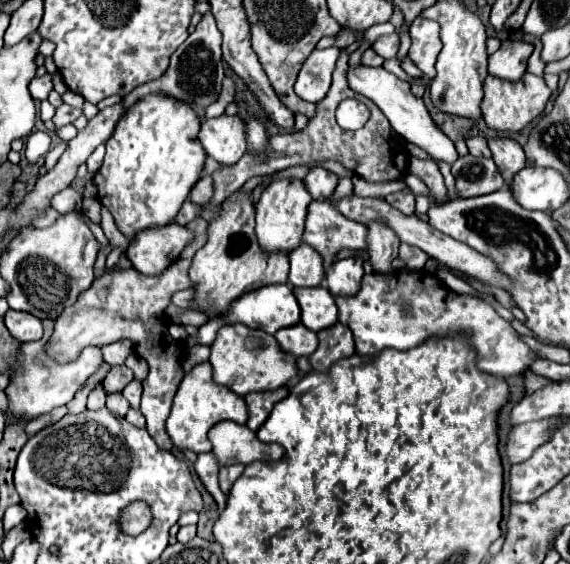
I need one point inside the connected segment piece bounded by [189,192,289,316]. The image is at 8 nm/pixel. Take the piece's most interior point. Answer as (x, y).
(231, 263)

